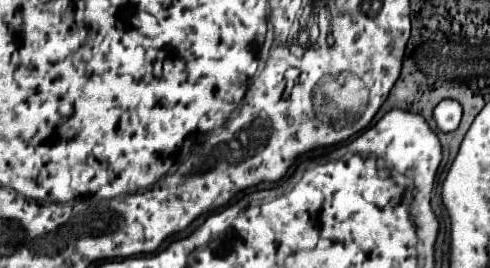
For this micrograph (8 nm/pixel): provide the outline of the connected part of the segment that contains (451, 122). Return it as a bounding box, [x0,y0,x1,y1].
[434,99,462,131]

